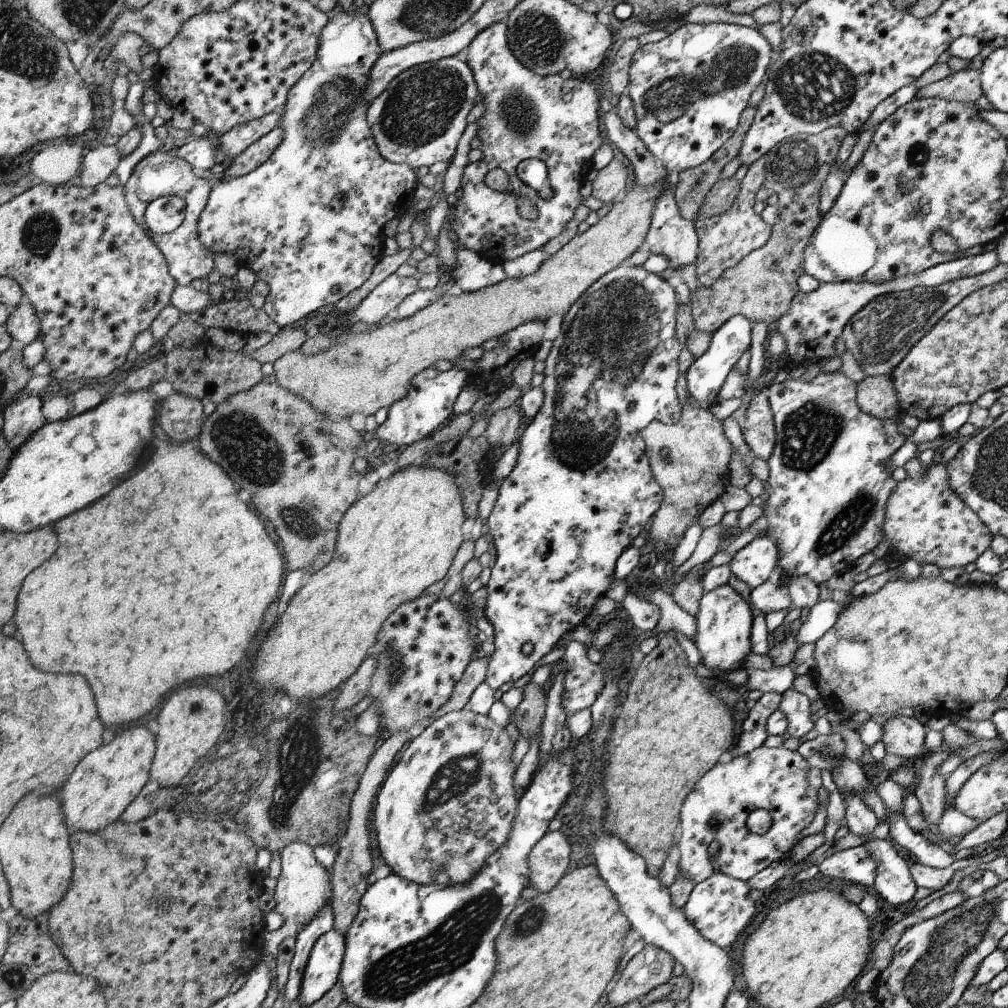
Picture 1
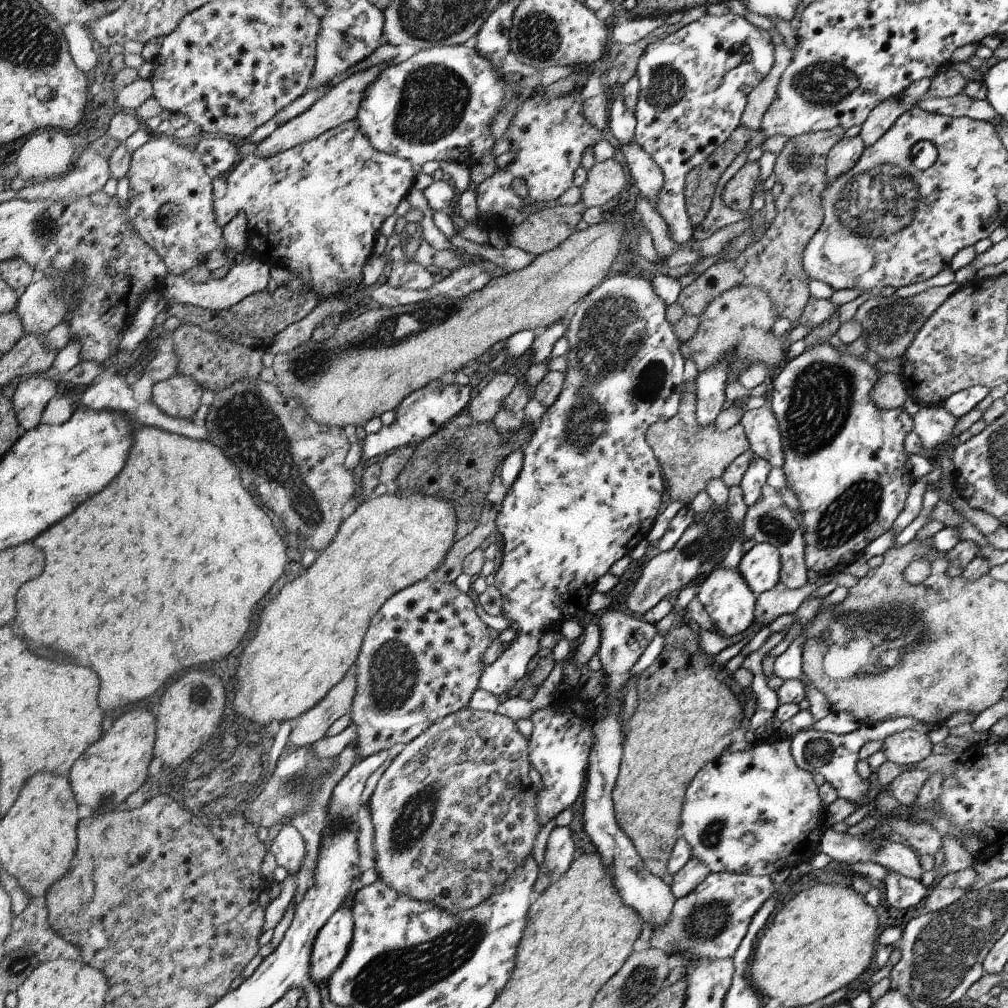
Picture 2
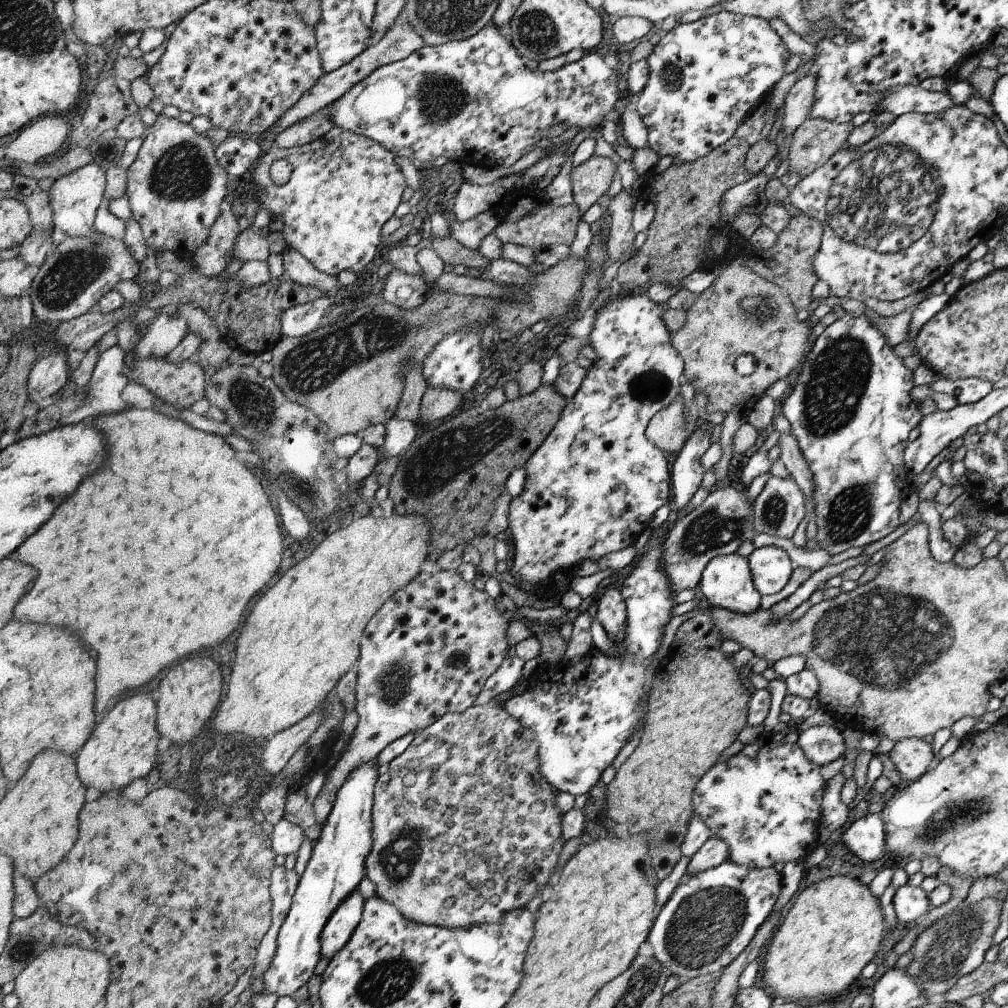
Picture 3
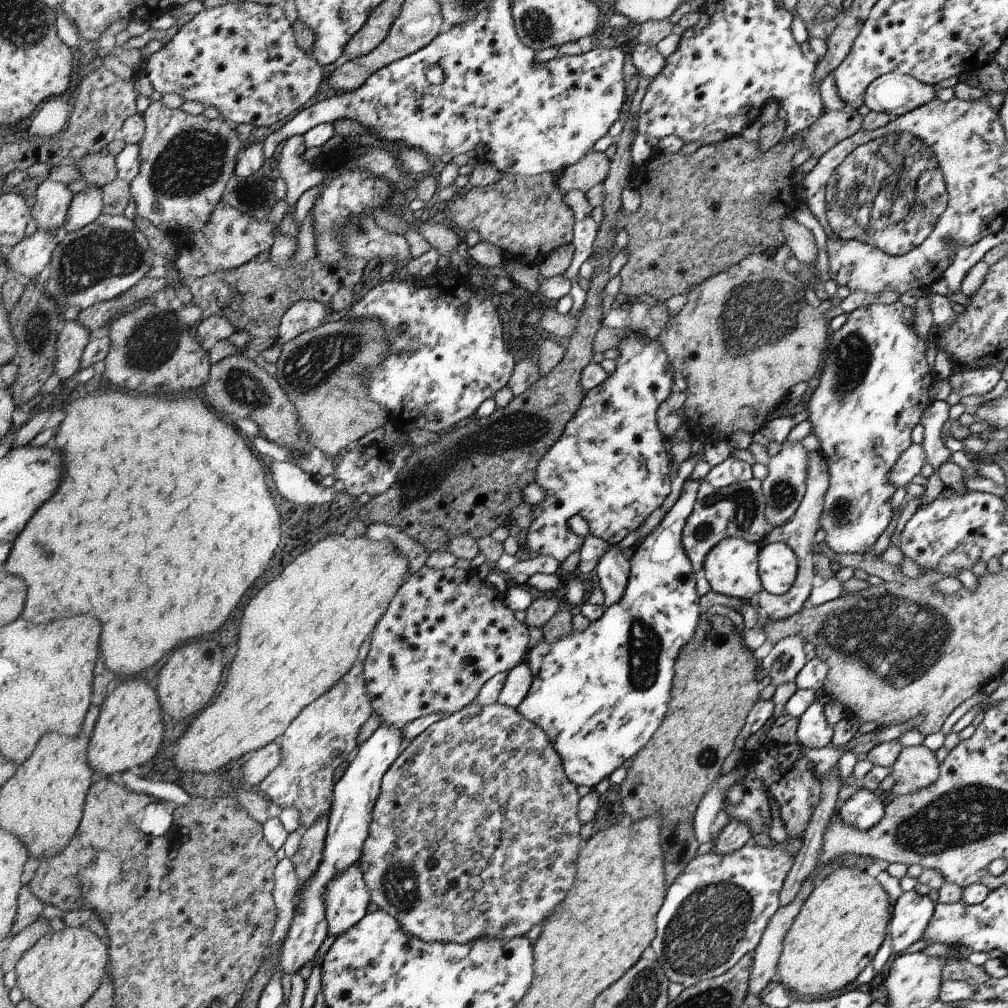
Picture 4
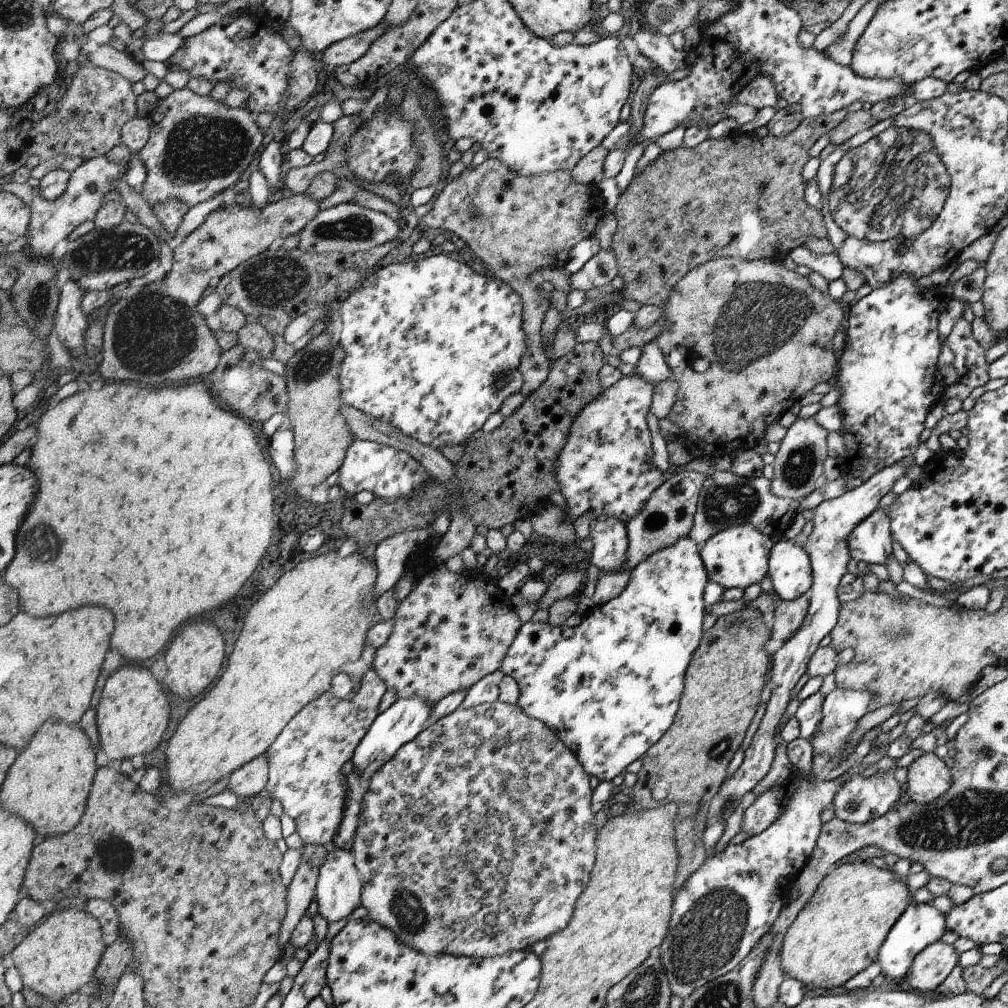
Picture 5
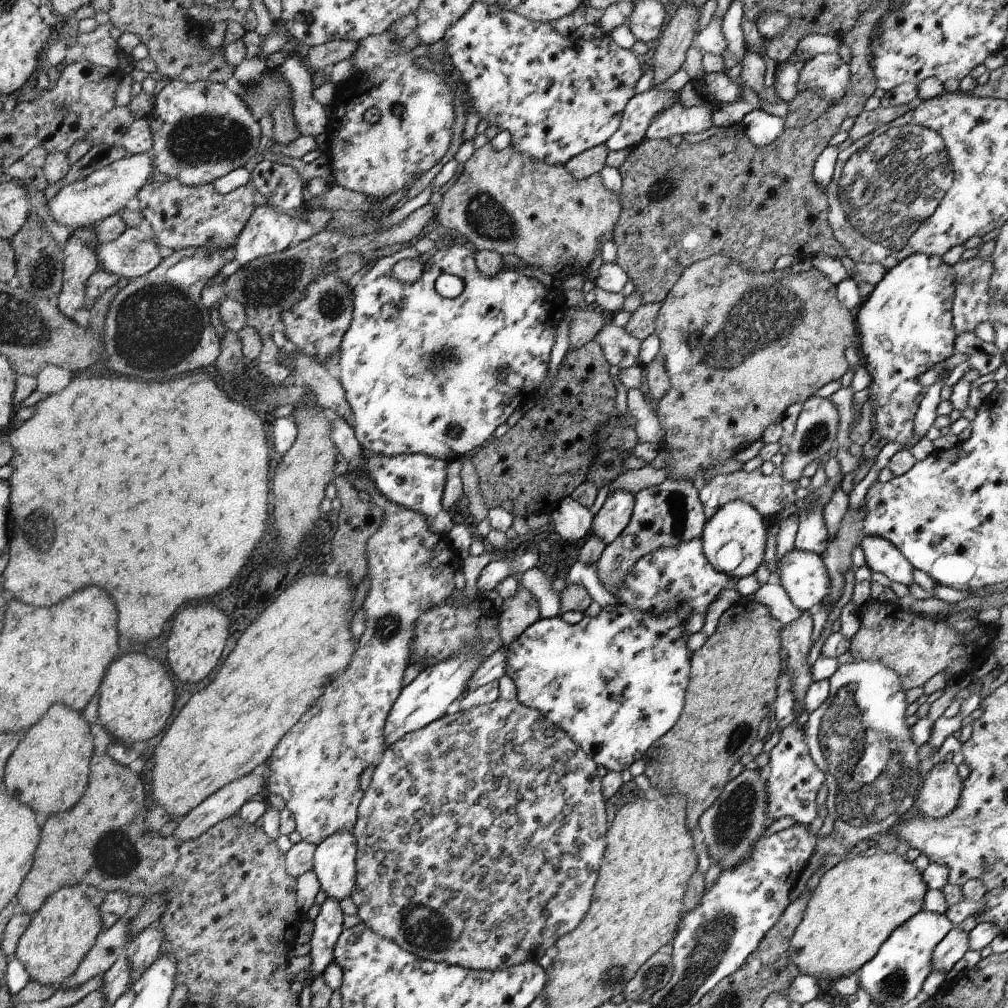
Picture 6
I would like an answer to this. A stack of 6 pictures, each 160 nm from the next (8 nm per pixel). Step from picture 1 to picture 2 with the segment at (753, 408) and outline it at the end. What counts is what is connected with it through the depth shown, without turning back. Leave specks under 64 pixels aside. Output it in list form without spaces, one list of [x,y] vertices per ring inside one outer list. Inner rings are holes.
[[[761,406],[743,412],[739,423],[745,427],[749,450],[767,460],[774,468],[783,465],[782,439],[779,424],[770,407]]]

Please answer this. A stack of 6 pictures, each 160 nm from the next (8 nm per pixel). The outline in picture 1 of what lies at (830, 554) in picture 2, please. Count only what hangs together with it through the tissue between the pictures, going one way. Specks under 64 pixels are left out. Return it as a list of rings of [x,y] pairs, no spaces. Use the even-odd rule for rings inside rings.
[[[840,370],[835,373],[820,373],[810,382],[803,382],[800,377],[796,380],[786,379],[778,384],[772,382],[766,392],[773,412],[776,438],[772,454],[766,460],[769,464],[769,477],[766,483],[774,488],[774,492],[770,496],[764,497],[762,520],[765,522],[765,534],[774,538],[777,543],[780,551],[780,560],[777,562],[777,566],[784,577],[808,577],[819,585],[822,582],[825,583],[832,576],[838,575],[838,572],[850,570],[850,566],[854,566],[854,562],[862,554],[874,550],[880,544],[880,540],[883,540],[881,530],[885,518],[885,508],[888,507],[889,496],[897,488],[897,482],[892,478],[894,470],[888,468],[886,462],[905,443],[906,437],[898,432],[892,419],[876,418],[860,410],[856,400],[857,383],[847,378]]]

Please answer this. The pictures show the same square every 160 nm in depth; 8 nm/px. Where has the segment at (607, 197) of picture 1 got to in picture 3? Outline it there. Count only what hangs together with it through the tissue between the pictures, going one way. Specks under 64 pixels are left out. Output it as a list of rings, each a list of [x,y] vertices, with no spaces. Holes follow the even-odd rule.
[[[592,155],[581,165],[573,167],[573,204],[581,206],[582,212],[603,198],[617,174],[617,166],[609,157]]]

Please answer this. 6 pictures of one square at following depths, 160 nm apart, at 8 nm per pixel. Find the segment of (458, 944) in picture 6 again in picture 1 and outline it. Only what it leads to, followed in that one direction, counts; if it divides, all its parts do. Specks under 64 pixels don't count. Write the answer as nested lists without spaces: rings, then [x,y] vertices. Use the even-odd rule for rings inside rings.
[[[462,709],[459,711],[450,711],[444,716],[433,720],[427,724],[427,727],[417,736],[412,738],[408,748],[404,750],[404,754],[400,756],[400,760],[394,764],[387,774],[386,780],[382,783],[378,794],[376,795],[376,806],[374,806],[374,826],[376,826],[376,838],[378,838],[378,848],[385,864],[392,868],[392,873],[400,875],[407,881],[415,883],[442,883],[446,885],[457,885],[468,882],[480,869],[483,869],[488,858],[496,852],[496,850],[504,846],[504,842],[509,840],[509,834],[512,832],[513,822],[516,820],[516,794],[512,788],[512,778],[516,769],[510,756],[512,756],[514,743],[504,732],[501,726],[498,726],[488,715],[481,715],[474,711]]]

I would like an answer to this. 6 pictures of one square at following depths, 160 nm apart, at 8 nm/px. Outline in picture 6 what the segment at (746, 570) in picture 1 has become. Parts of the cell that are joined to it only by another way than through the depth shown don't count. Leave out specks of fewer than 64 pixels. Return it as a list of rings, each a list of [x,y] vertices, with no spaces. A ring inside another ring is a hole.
[[[794,547],[781,559],[781,585],[786,590],[792,604],[804,611],[814,611],[830,590],[830,577],[819,554],[798,550]]]

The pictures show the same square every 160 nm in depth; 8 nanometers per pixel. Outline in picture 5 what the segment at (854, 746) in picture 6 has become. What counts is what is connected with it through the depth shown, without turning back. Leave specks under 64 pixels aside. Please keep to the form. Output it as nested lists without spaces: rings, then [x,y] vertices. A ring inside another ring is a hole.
[[[834,688],[830,694],[825,696],[822,708],[822,721],[818,726],[818,732],[810,740],[815,756],[824,756],[826,760],[832,760],[836,754],[844,751],[844,742],[856,724],[864,714],[869,712],[869,704],[874,693],[869,691],[853,691],[852,689]],[[878,770],[870,778],[862,778],[861,774],[852,775],[840,792],[837,792],[837,796],[834,796],[831,804],[836,817],[851,823],[862,824],[886,814],[906,799],[904,788],[895,779],[894,770]]]

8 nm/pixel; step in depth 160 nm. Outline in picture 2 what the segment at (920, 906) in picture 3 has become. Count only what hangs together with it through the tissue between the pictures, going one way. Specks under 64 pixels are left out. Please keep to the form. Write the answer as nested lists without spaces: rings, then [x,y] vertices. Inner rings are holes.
[[[892,871],[886,874],[880,886],[885,905],[894,906],[894,908],[912,908],[929,894],[929,889],[920,881]]]

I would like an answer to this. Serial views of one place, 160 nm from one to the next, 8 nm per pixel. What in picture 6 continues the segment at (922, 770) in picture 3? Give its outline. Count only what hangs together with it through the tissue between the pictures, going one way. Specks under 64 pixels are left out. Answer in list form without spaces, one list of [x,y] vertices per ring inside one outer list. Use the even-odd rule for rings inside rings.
[[[940,761],[922,781],[915,800],[919,812],[932,818],[949,815],[960,801],[963,789],[956,766],[952,761]]]

